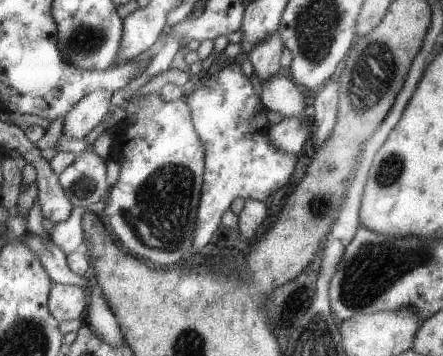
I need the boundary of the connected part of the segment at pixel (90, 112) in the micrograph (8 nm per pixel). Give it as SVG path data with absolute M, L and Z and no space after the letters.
M100 89L82 98L65 114L63 136L68 139L84 139L109 114L113 93L108 89Z

